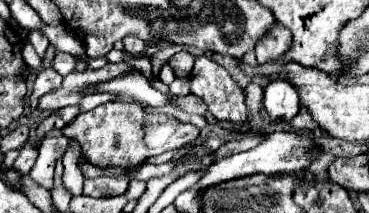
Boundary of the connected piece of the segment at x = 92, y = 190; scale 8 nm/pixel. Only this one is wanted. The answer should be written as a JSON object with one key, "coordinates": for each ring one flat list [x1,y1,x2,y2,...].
{"coordinates":[[126,175,84,179,84,195,92,195,92,197,116,197,116,195,126,193,128,181,130,179]]}

